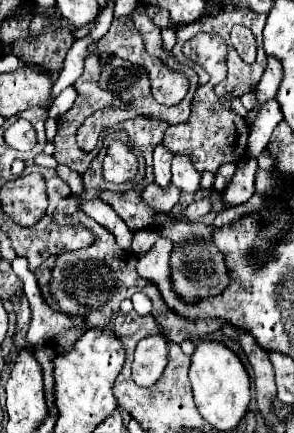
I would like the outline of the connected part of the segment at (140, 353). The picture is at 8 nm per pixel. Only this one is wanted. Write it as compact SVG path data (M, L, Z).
M161 335L141 339L135 349L133 379L141 387L151 387L167 365L167 349Z

